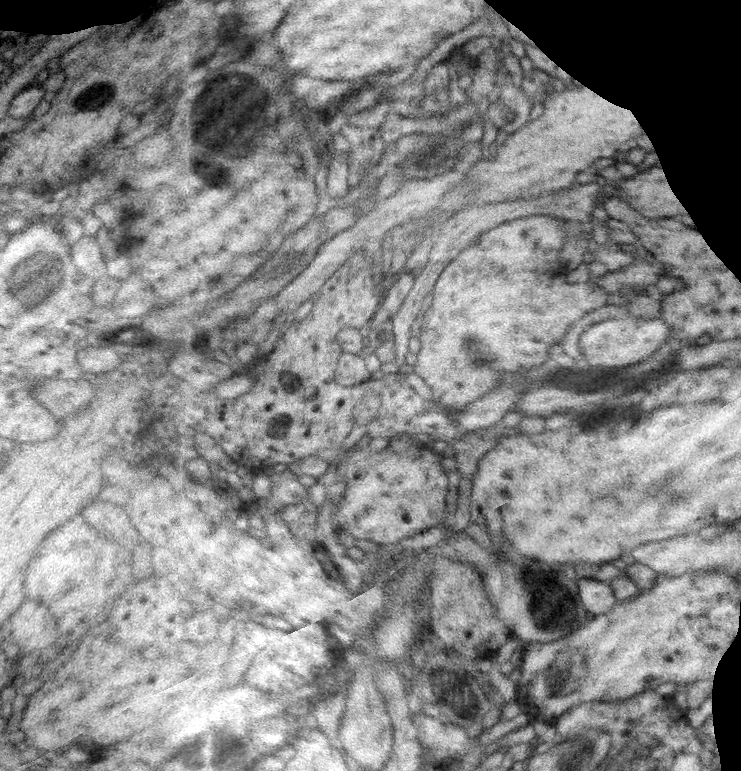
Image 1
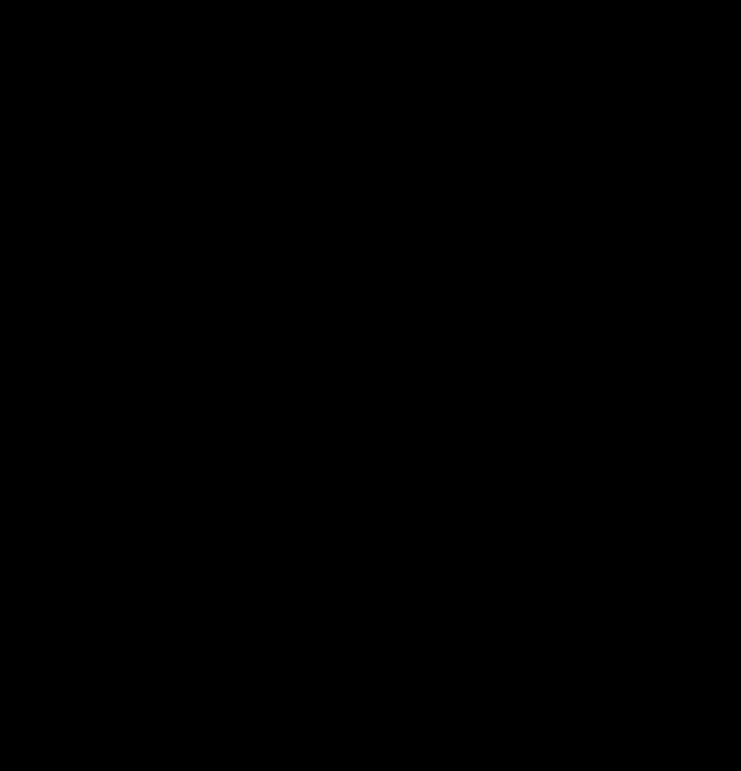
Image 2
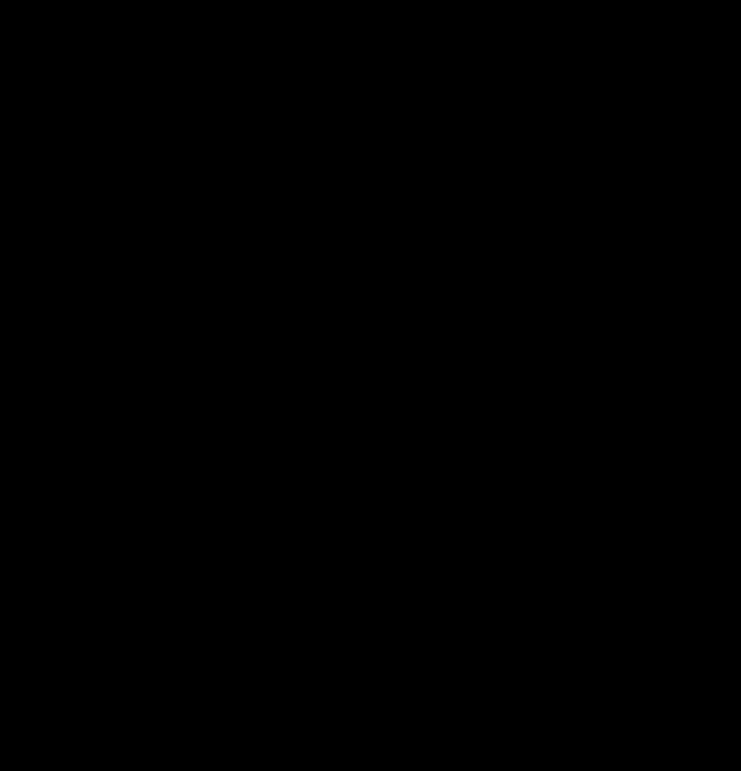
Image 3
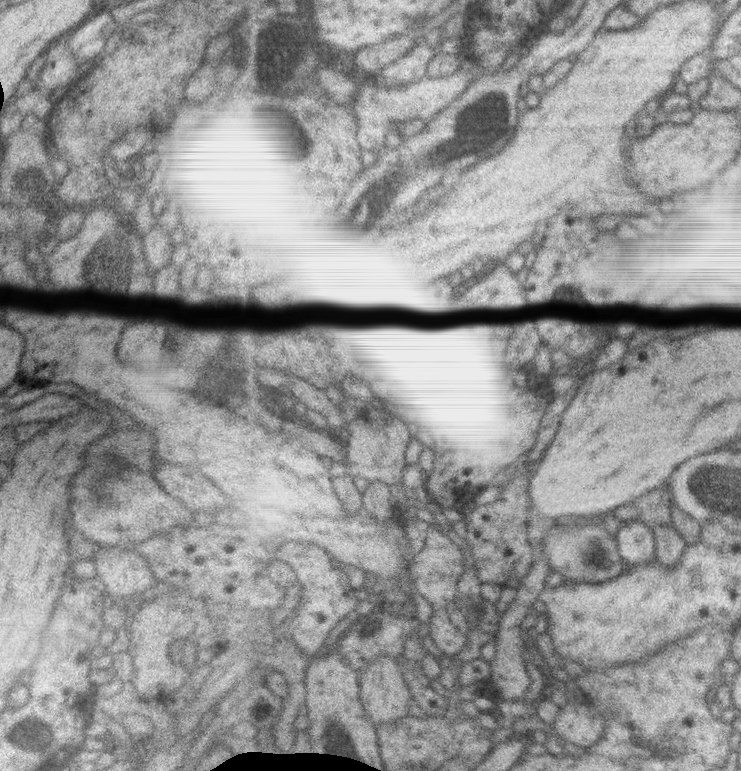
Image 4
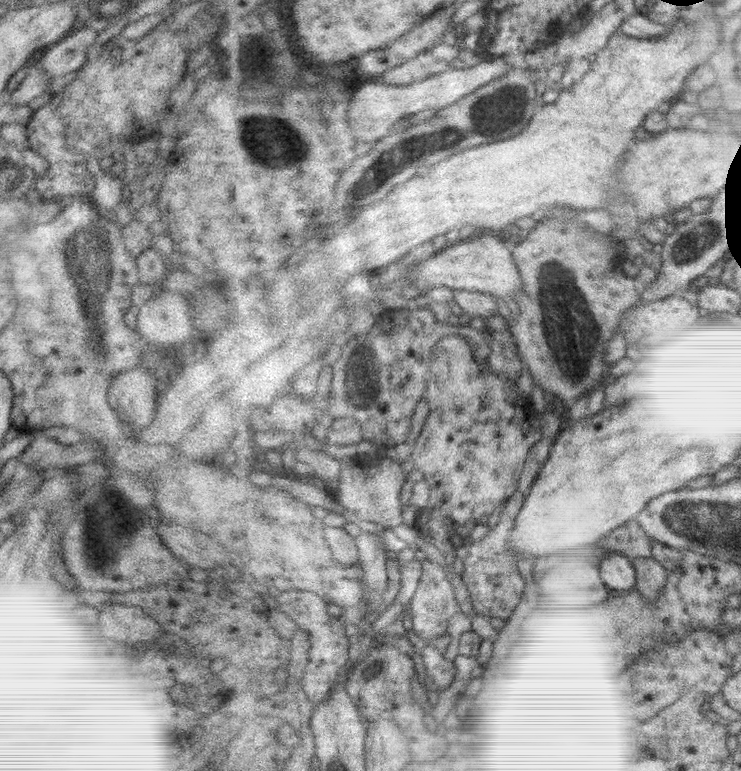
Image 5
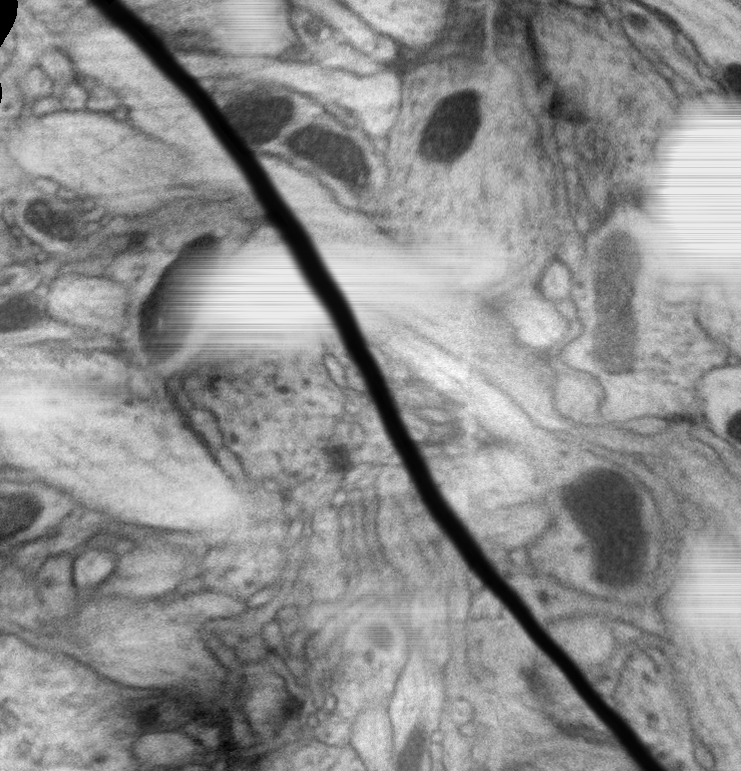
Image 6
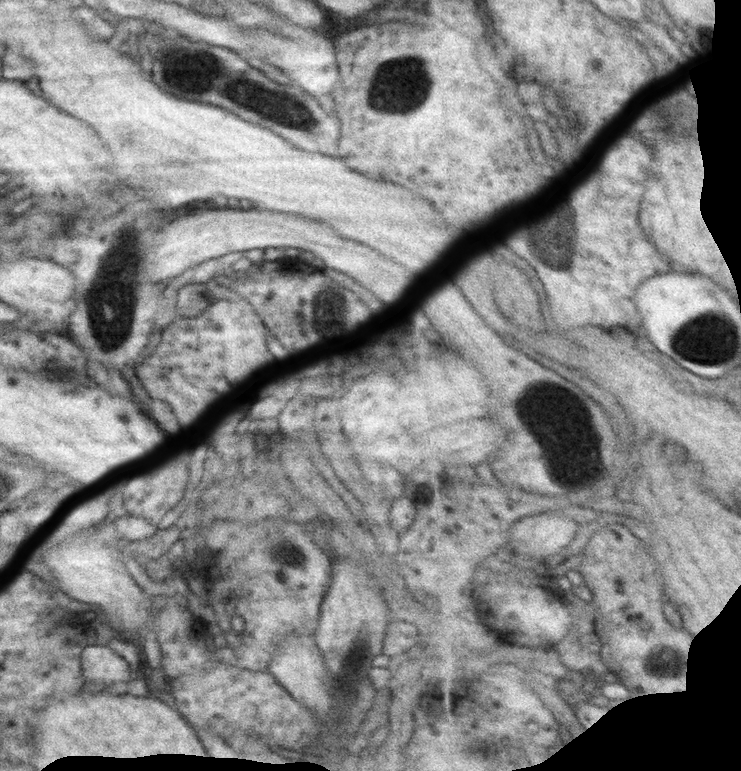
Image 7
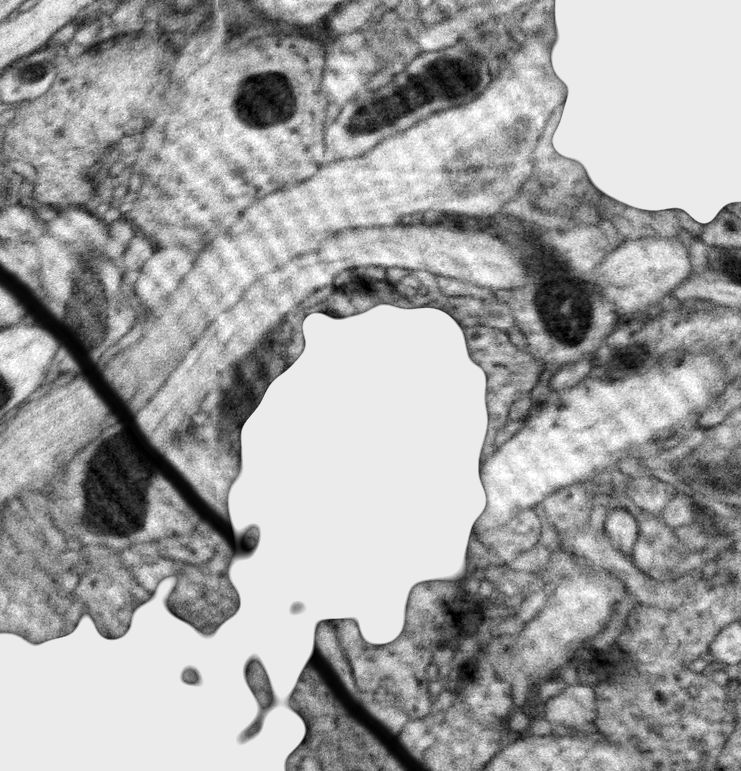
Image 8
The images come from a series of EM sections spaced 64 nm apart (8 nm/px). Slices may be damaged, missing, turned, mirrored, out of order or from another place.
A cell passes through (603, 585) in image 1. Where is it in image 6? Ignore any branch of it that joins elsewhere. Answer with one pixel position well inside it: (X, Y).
(87, 568)

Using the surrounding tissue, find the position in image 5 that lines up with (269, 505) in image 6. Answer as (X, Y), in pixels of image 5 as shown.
(483, 547)

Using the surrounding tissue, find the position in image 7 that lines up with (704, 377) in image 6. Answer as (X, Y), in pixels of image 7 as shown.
(647, 285)

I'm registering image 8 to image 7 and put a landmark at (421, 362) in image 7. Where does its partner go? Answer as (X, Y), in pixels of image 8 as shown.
(212, 444)

